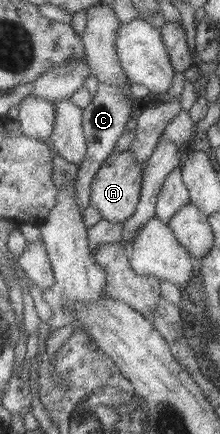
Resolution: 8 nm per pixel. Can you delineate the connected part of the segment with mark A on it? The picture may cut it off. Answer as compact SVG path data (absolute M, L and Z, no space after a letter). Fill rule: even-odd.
M130 151L111 152L95 172L91 182L90 204L98 210L101 218L122 223L130 218L140 196L142 169Z

